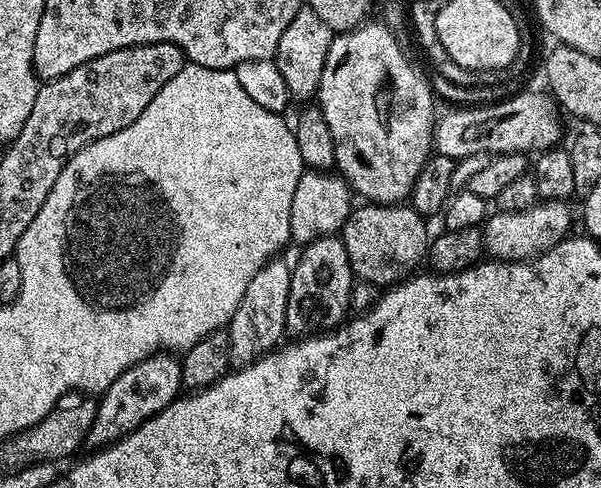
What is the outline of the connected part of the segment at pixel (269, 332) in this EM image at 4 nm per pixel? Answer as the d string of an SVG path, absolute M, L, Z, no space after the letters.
M282 259L271 260L261 268L250 279L248 289L241 300L240 306L234 311L233 318L227 327L227 333L230 338L230 358L234 367L243 367L258 360L266 352L274 351L284 339L286 333L287 319L285 313L288 310L289 282L291 281L291 268L289 264L281 262Z

